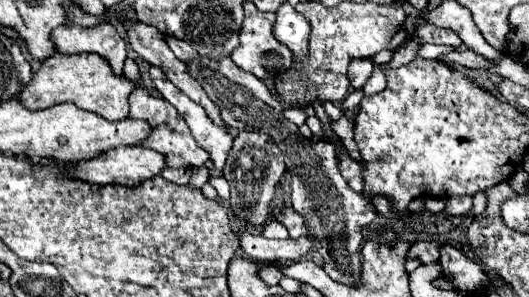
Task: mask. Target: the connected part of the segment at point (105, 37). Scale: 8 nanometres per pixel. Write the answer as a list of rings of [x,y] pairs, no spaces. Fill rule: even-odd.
[[[112,24],[96,28],[58,26],[50,34],[50,40],[54,42],[54,48],[60,54],[84,54],[84,52],[98,54],[108,60],[114,74],[122,76],[122,66],[126,60],[126,44]]]

